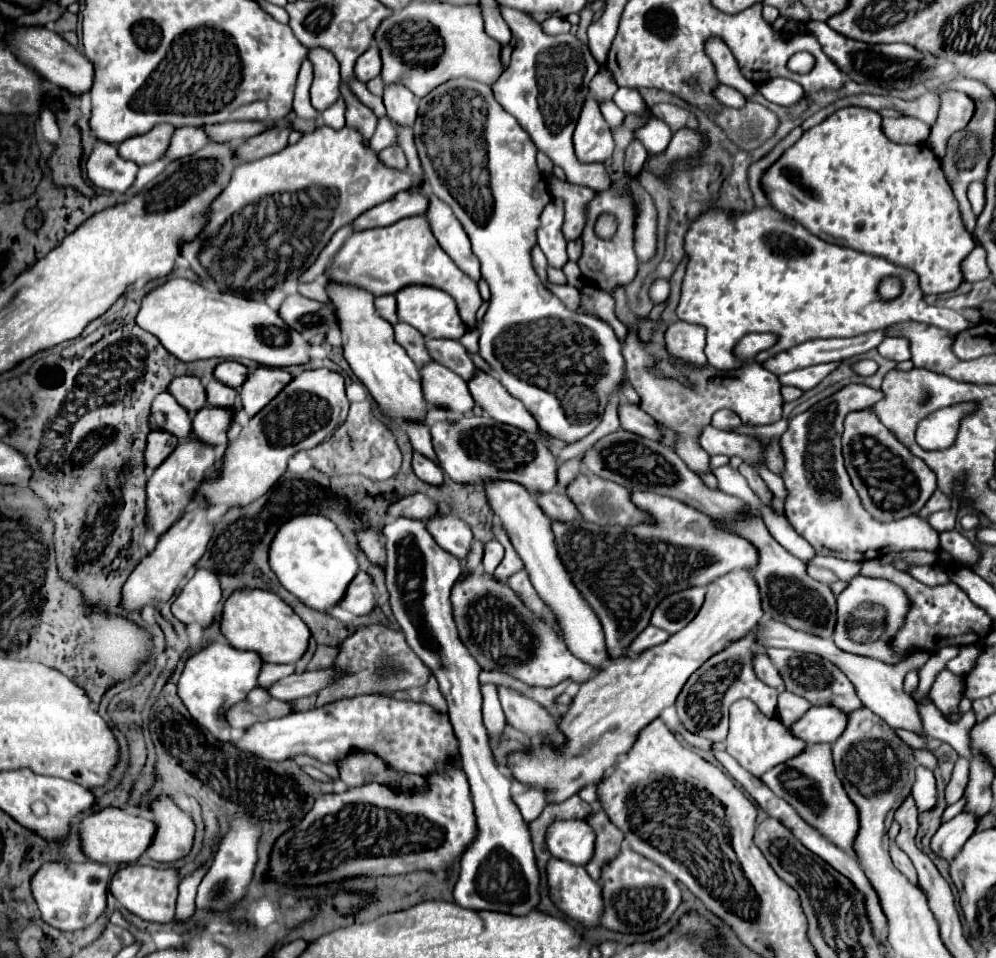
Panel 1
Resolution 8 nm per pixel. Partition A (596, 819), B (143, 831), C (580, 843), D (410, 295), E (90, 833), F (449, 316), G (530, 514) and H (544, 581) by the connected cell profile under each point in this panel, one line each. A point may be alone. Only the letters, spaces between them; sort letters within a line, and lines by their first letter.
A
B E
C
D F
G H

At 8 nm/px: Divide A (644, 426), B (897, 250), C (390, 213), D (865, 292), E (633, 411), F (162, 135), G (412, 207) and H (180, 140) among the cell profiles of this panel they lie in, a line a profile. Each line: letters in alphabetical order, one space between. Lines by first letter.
A E
B
C G
D
F
H

